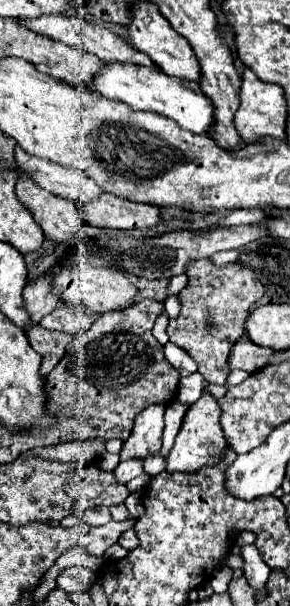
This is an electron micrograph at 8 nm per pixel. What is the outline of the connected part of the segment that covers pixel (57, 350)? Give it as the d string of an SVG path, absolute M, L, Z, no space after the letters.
M39 324L29 326L29 328L25 330L25 334L27 334L27 340L29 340L29 344L33 346L33 350L41 354L41 368L39 368L41 372L39 372L39 374L41 374L43 378L57 366L57 362L59 362L59 360L63 358L63 354L65 354L67 344L73 340L71 334L51 332L51 330L47 330L47 328L39 326Z

